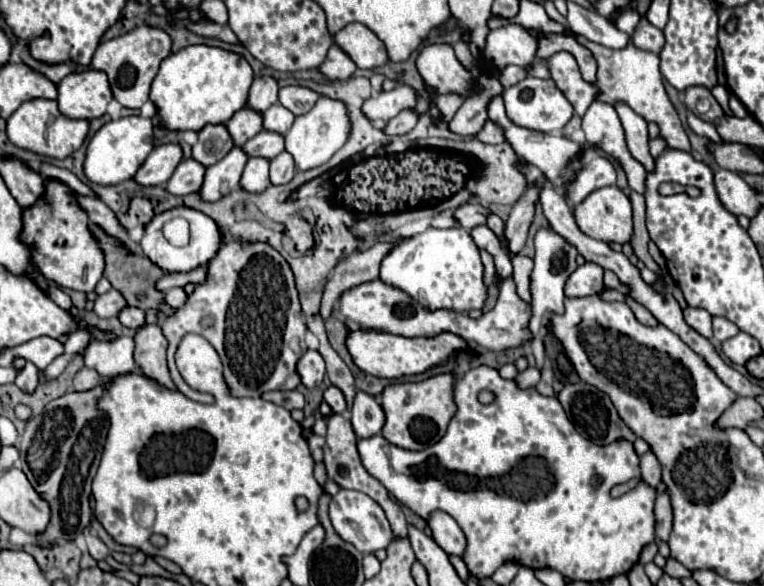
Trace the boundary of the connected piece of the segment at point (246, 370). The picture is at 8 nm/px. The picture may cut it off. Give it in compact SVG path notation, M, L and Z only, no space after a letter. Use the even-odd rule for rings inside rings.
M229 240L217 252L217 256L209 262L207 270L209 270L207 280L195 288L195 292L187 298L187 302L181 308L175 310L175 314L167 316L161 322L161 330L169 342L169 348L167 348L169 372L171 372L171 380L177 386L177 390L191 400L203 402L203 394L199 394L197 390L193 390L185 384L185 380L177 372L175 358L173 358L181 338L189 332L199 334L199 336L209 336L207 340L213 344L213 348L221 356L221 362L225 368L225 382L233 396L261 398L261 394L269 392L269 390L295 390L301 382L295 366L297 366L299 358L303 356L303 352L307 350L307 346L305 346L307 326L301 316L301 304L299 304L293 272L289 268L289 264L285 262L285 258L277 250L273 250L269 244L241 244L237 240ZM203 316L213 316L215 324L209 328L201 326Z

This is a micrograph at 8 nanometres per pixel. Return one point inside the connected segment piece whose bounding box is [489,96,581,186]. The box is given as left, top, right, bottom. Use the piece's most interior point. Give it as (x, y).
(555, 155)

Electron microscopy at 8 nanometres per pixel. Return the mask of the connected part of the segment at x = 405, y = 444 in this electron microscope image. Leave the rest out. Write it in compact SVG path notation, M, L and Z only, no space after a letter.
M439 374L419 384L393 384L383 390L381 406L385 410L387 422L383 426L383 436L405 450L425 450L439 442L445 432L447 424L455 414L455 402L453 402L453 376L451 374Z

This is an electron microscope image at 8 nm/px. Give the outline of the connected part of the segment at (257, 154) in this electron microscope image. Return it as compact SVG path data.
M259 132L255 138L251 138L245 146L243 146L243 152L249 156L249 158L267 158L267 160L273 160L277 154L281 154L285 150L283 146L283 136L277 134L277 132Z

